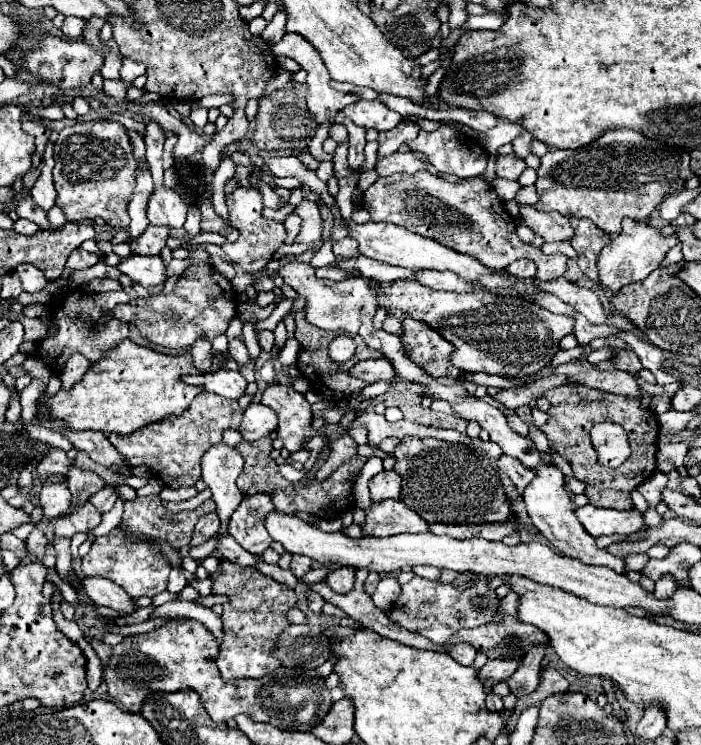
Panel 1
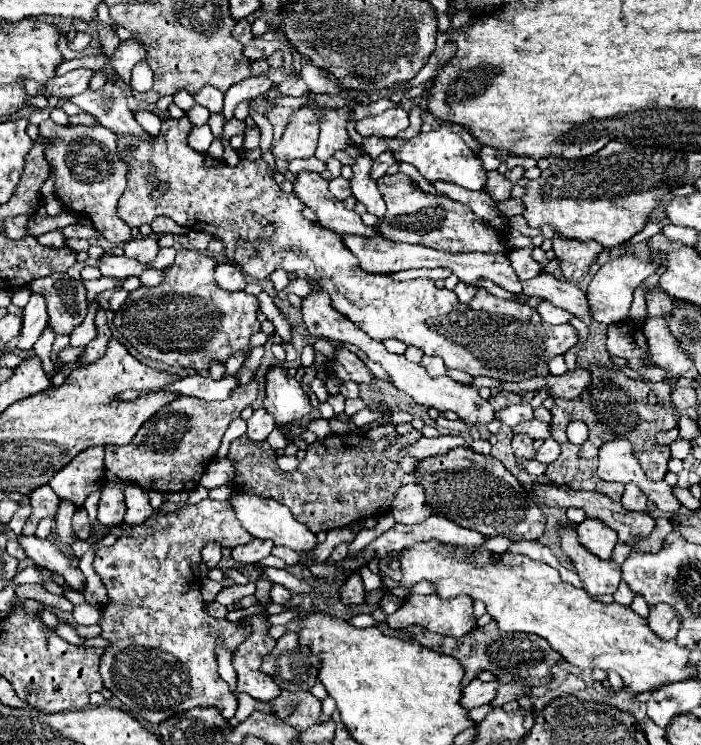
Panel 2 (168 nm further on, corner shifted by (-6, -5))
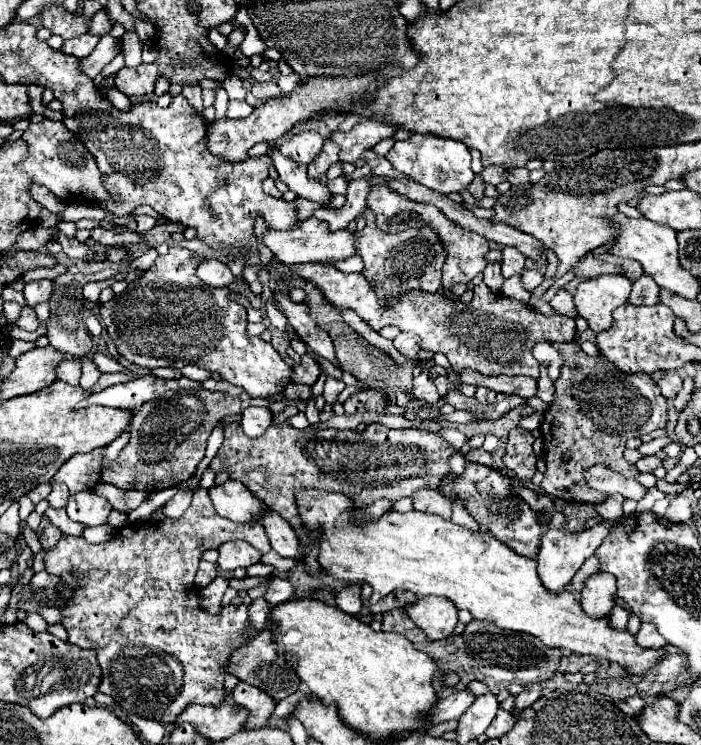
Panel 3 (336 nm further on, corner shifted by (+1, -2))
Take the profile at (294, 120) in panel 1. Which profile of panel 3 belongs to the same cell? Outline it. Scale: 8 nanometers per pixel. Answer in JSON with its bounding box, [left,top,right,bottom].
[279,129,323,165]

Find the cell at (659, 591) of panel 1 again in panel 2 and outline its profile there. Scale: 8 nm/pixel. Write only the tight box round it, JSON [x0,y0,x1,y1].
[648,604,680,640]

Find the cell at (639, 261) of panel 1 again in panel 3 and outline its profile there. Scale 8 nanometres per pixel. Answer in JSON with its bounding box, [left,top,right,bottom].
[575,273,633,333]

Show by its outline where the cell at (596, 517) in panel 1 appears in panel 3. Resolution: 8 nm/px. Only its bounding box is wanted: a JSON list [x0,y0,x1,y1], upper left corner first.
[537,515,627,593]

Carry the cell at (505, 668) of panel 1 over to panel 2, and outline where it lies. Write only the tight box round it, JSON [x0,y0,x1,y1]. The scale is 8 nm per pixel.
[462,680,500,710]

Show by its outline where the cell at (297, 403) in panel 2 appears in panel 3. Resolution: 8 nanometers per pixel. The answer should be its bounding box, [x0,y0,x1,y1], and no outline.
[99,245,291,397]

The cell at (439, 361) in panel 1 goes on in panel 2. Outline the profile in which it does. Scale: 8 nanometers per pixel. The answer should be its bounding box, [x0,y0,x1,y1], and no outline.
[422,356,446,378]

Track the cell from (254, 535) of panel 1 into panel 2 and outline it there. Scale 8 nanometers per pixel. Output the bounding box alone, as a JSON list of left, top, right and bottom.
[232,538,272,564]

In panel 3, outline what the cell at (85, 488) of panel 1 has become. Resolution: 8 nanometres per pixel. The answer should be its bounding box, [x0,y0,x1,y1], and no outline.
[39,525,63,549]

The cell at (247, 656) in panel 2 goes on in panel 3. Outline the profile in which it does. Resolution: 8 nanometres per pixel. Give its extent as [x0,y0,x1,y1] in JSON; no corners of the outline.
[233,681,277,729]

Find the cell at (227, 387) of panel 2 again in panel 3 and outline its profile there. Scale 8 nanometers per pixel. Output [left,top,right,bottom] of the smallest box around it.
[87,375,201,411]

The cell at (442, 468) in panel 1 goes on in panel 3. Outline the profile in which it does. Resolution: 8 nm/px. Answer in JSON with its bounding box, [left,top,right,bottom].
[439,463,541,557]

